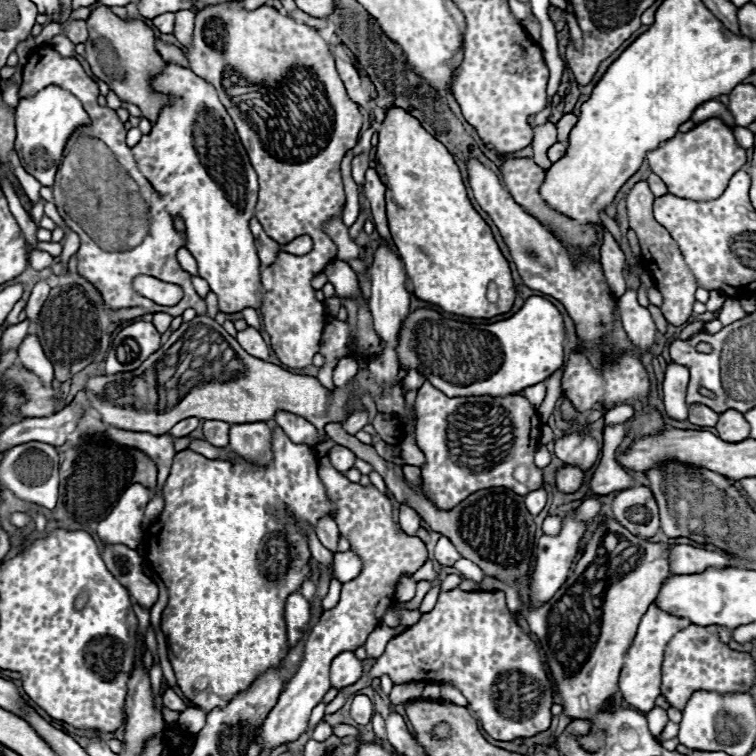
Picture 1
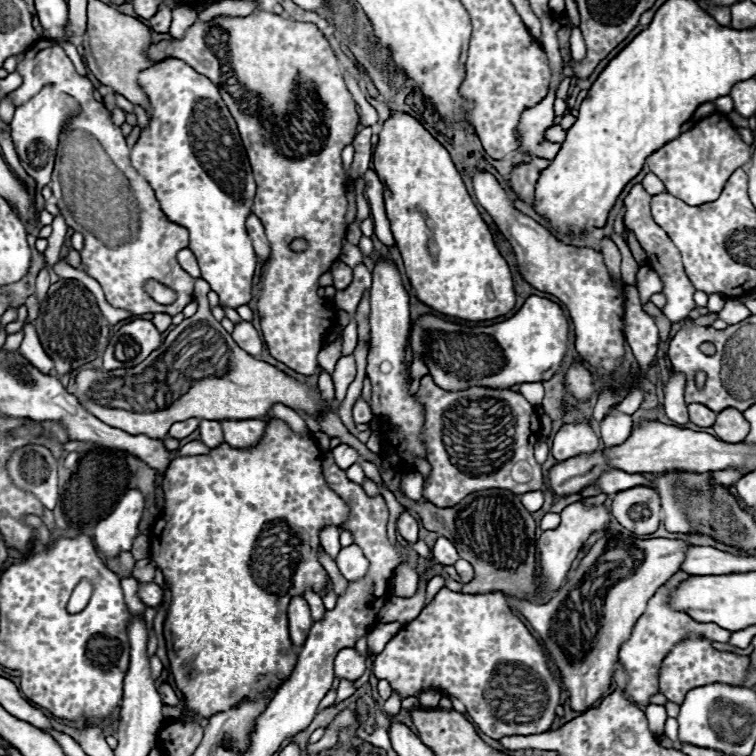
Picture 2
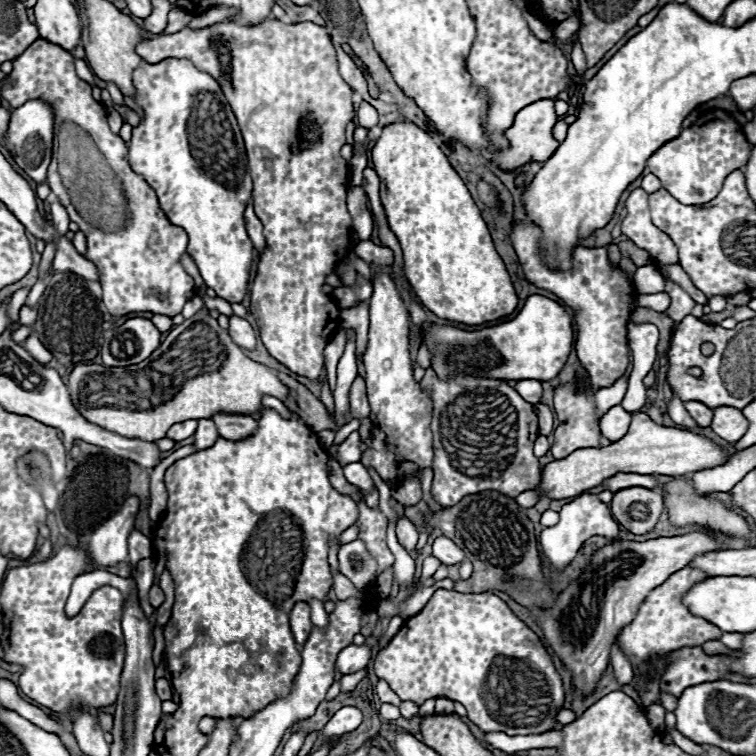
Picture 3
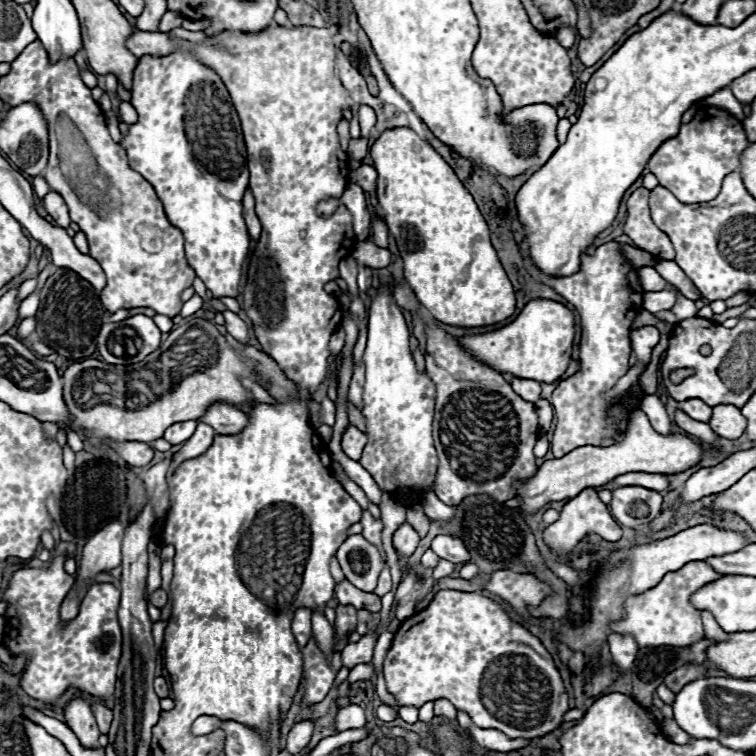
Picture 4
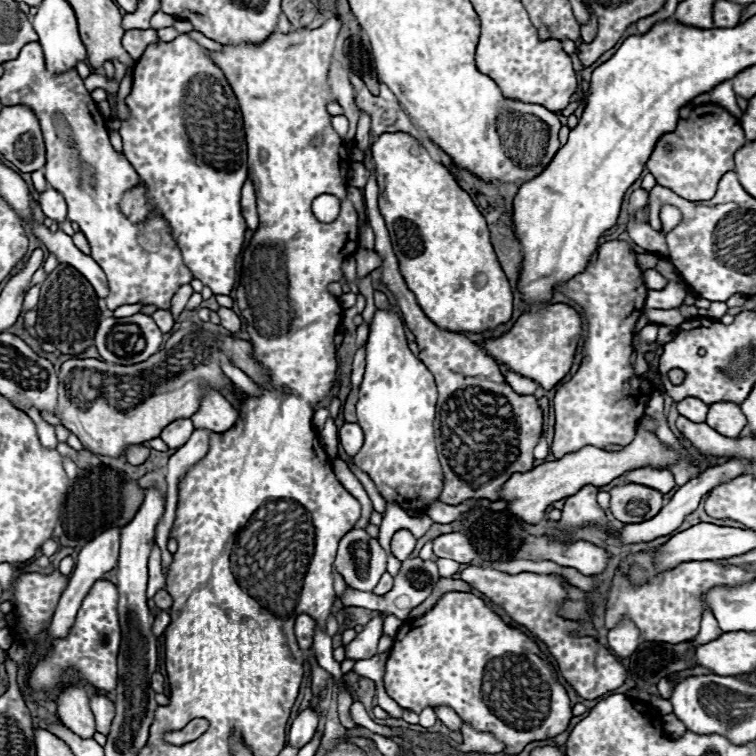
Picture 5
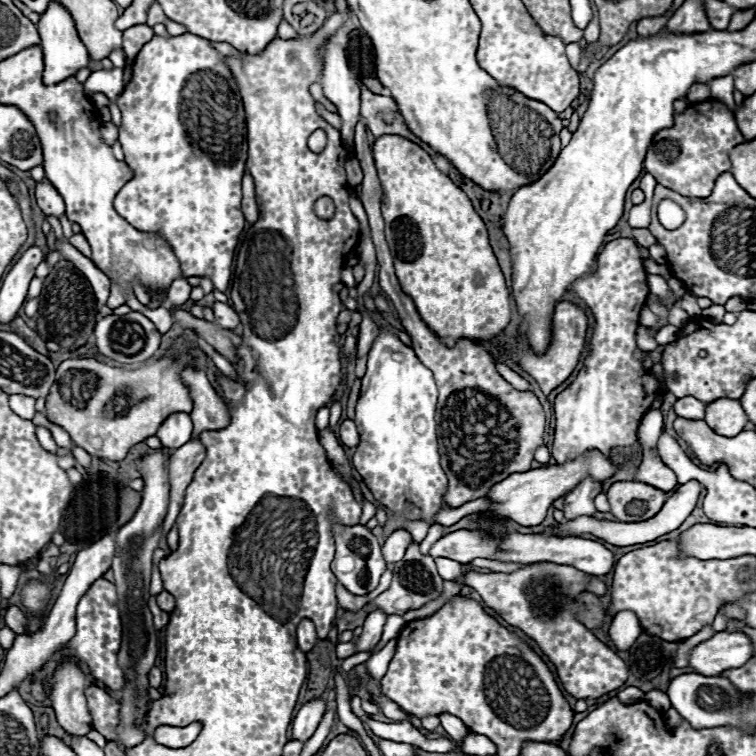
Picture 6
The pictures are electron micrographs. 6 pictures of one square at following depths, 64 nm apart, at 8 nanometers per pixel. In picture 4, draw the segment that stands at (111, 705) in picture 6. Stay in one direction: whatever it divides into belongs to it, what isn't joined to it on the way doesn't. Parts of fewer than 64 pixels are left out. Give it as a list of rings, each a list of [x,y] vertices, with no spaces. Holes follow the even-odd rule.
[[[94,702],[94,704],[92,704],[92,710],[94,710],[94,716],[96,716],[96,720],[98,720],[100,732],[106,734],[106,732],[108,732],[108,726],[110,726],[110,722],[112,722],[112,710],[110,710],[104,702]]]

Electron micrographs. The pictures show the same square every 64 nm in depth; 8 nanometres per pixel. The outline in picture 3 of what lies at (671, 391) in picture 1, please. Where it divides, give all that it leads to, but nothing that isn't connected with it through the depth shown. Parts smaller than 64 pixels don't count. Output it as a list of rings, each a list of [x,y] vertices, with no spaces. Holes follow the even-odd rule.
[[[672,396],[672,402],[668,404],[668,416],[670,416],[676,424],[680,424],[682,428],[690,428],[690,430],[700,428],[700,426],[692,420],[692,416],[686,412],[686,408],[684,408],[682,400],[680,400],[680,398],[676,398],[676,396]]]

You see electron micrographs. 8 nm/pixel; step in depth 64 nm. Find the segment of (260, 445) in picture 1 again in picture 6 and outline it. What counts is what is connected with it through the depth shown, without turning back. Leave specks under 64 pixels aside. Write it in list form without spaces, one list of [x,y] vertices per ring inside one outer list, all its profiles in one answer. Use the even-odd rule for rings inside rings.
[[[182,368],[180,380],[186,384],[194,402],[194,408],[190,412],[194,422],[192,438],[196,438],[204,430],[224,428],[230,420],[228,408],[212,388],[206,374],[198,372],[198,368]]]

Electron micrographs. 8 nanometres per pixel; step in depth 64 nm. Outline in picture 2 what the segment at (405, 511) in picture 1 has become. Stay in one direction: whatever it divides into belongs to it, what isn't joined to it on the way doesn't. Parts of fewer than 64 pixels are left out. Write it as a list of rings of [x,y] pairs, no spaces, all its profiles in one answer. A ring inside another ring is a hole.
[[[402,512],[402,516],[398,518],[398,528],[396,530],[406,542],[415,543],[418,541],[419,523],[408,512]]]

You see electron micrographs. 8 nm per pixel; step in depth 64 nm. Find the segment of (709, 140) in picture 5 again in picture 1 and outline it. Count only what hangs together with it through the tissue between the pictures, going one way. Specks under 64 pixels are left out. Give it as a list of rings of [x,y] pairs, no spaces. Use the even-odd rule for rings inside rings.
[[[708,118],[688,132],[678,132],[662,146],[646,156],[650,170],[662,178],[668,192],[686,200],[714,200],[718,198],[730,176],[746,164],[746,150],[736,142],[732,130],[718,118]]]

